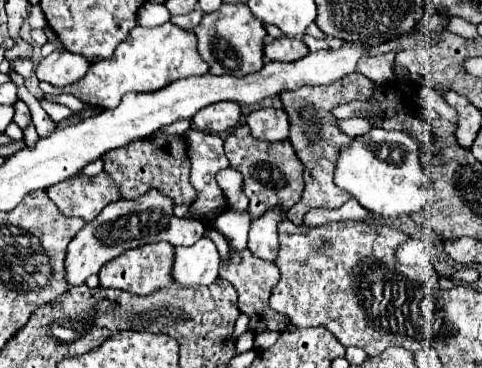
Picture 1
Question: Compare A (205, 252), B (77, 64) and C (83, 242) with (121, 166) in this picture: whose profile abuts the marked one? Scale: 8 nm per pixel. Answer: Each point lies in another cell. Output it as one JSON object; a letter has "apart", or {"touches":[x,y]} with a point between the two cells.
{"A":"apart","B":"apart","C":{"touches":[147,192]}}

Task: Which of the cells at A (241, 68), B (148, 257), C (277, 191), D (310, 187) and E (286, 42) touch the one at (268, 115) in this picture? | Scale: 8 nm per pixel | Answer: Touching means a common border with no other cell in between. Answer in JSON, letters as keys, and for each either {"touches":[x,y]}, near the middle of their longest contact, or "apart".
{"A":"apart","B":"apart","C":{"touches":[260,139]},"D":{"touches":[288,122]},"E":"apart"}

